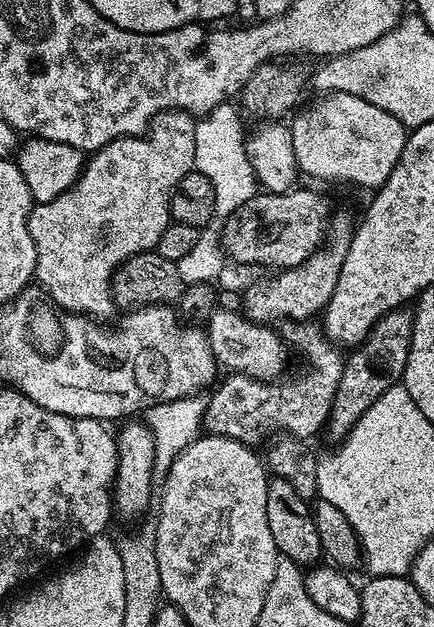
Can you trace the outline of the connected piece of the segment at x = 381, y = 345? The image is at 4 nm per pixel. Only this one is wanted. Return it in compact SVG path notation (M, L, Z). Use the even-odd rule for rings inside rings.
M408 307L392 309L366 335L364 342L355 346L345 356L342 379L338 379L338 391L334 395L334 403L330 407L330 415L326 433L335 439L348 436L358 419L370 411L372 404L390 387L401 384L406 371L406 359L410 355L410 339L412 338L412 314Z

